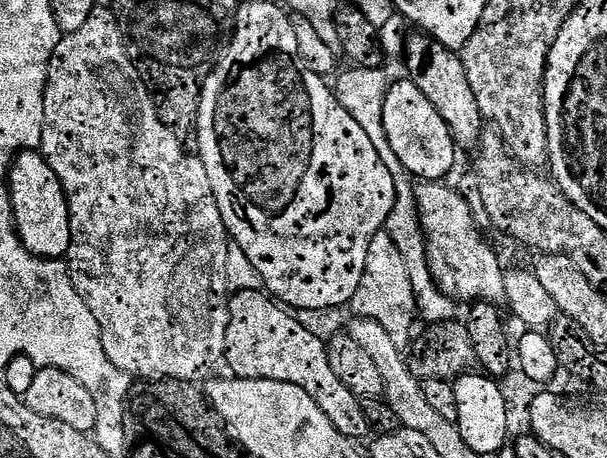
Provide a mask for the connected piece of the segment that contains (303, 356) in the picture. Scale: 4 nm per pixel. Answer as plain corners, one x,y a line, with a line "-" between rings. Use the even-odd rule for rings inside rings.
261,289
233,293
228,306
223,359
235,379
282,381
300,386
347,439
357,440
367,432
363,403
334,375
325,341
305,330
295,315

